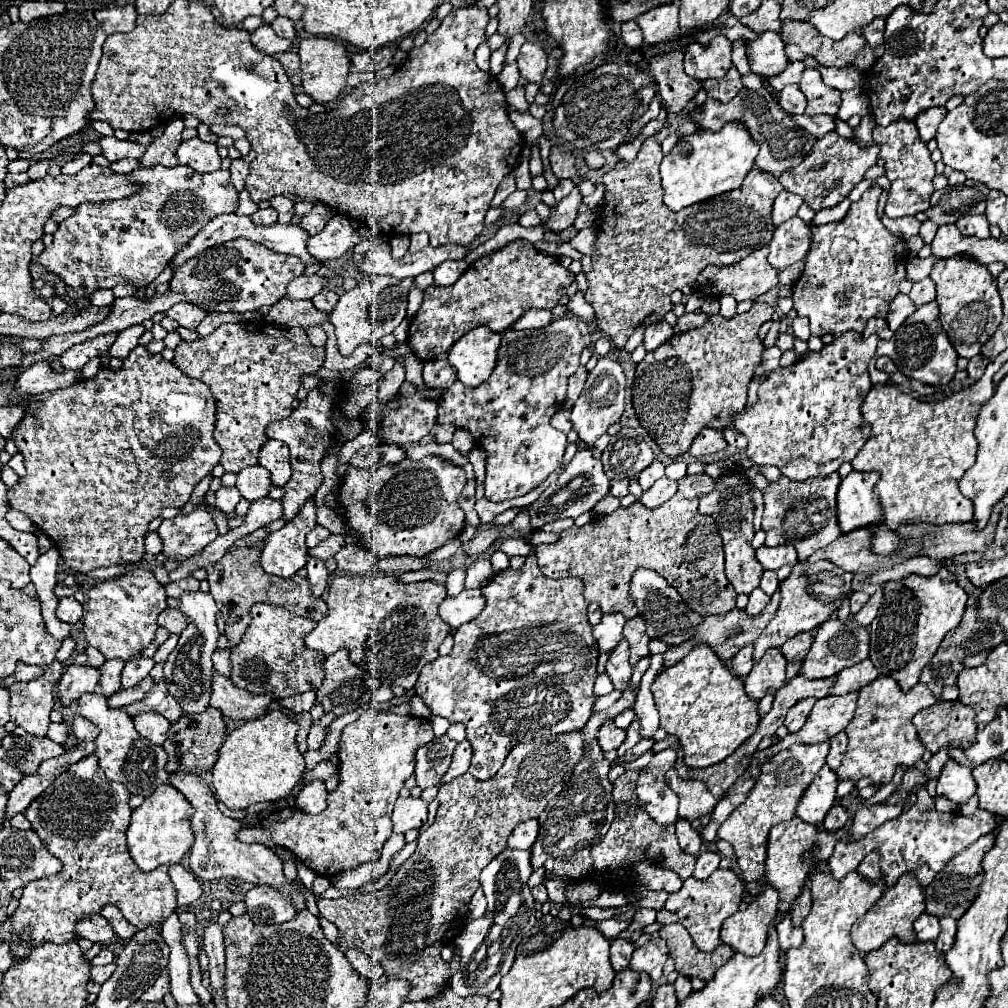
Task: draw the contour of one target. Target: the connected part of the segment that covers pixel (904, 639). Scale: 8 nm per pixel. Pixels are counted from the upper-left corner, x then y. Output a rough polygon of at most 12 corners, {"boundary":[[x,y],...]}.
{"boundary":[[944,565],[884,583],[870,661],[918,683],[968,597]]}

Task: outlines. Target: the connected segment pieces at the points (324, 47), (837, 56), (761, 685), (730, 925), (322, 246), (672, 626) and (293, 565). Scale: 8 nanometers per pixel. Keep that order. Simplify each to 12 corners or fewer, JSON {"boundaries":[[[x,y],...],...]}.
{"boundaries":[[[306,37],[302,87],[318,103],[346,87],[350,57],[338,39]],[[786,21],[780,35],[790,61],[852,67],[866,45],[858,33],[832,41],[806,21]],[[770,647],[746,677],[746,693],[760,701],[784,683],[786,657]],[[768,887],[724,921],[720,939],[742,955],[758,955],[778,913]],[[334,215],[308,249],[318,261],[342,257],[362,239],[350,219]],[[654,569],[630,579],[646,635],[687,641],[702,621]],[[308,503],[266,537],[262,569],[292,577],[306,565],[306,533],[316,527]]]}

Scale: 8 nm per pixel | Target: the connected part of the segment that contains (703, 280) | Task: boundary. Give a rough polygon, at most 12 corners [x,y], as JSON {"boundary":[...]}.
{"boundary":[[760,247],[732,267],[708,265],[700,291],[754,301],[778,283]]}

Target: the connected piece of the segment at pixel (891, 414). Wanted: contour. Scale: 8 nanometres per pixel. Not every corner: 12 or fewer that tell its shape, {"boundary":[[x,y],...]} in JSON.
{"boundary":[[996,357],[926,403],[874,385],[856,471],[880,471],[884,523],[966,523],[958,489]]}

